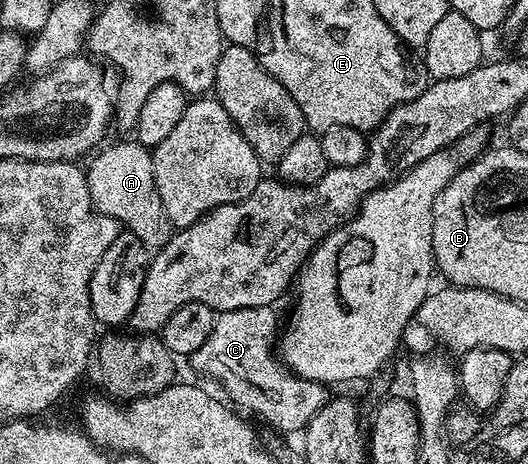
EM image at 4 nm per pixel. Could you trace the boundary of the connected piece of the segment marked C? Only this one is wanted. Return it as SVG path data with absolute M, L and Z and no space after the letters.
M267 305L219 314L210 339L192 353L190 364L224 385L225 391L241 405L241 410L257 413L266 424L277 429L273 429L277 434L299 434L330 400L330 393L320 382L302 379L278 360L274 352L278 345L276 311Z

